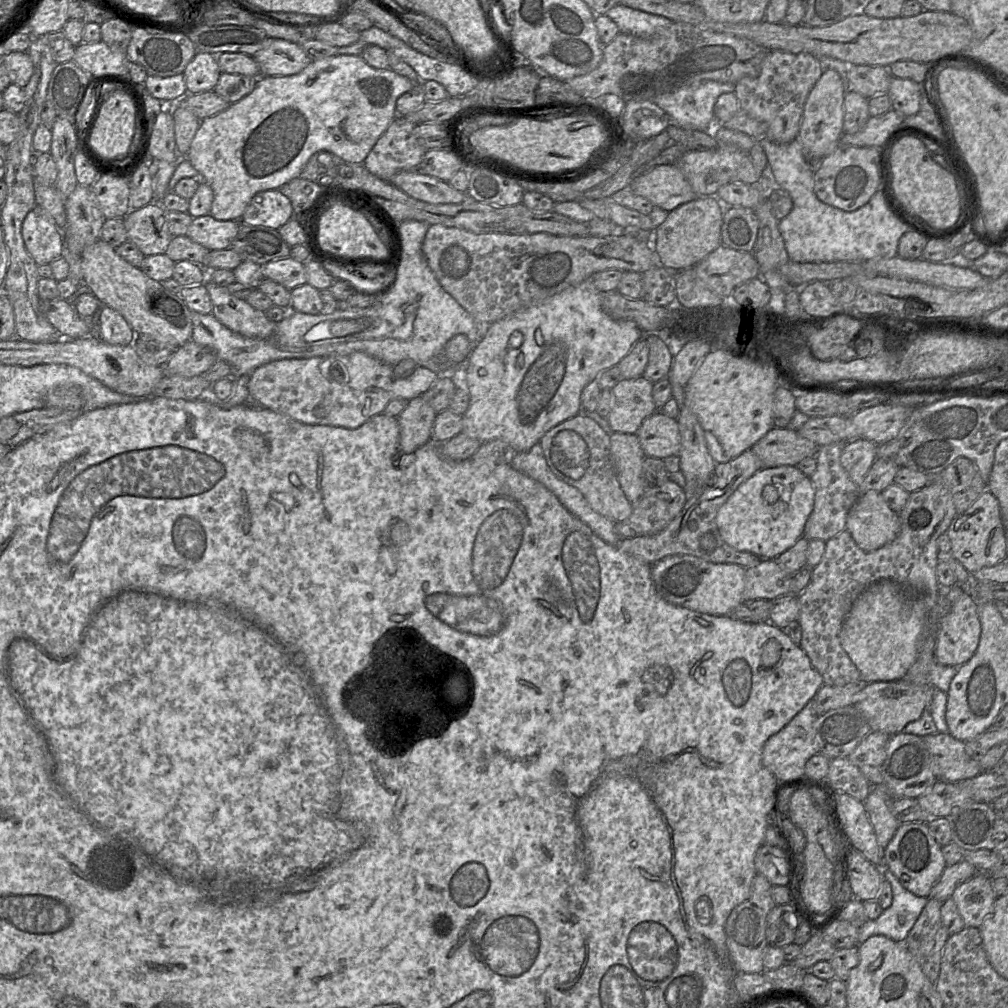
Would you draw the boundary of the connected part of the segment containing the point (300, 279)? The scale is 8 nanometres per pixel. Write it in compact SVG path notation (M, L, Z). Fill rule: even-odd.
M290 256L267 262L261 266L264 279L273 280L289 290L307 283L304 263Z

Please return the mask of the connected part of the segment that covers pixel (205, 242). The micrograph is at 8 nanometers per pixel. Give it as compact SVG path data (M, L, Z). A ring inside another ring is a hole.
M209 214L194 217L186 236L208 250L226 249L238 233L241 220L217 220Z

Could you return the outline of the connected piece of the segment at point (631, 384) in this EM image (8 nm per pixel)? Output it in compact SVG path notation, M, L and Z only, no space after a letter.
M644 376L622 379L613 388L613 408L607 421L614 432L636 434L643 421L657 411L652 382Z

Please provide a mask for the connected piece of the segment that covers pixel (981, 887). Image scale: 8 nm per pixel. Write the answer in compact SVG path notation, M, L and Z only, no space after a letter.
M976 873L959 885L952 894L951 898L966 927L979 928L992 913L997 896L991 883L992 879L985 873Z

